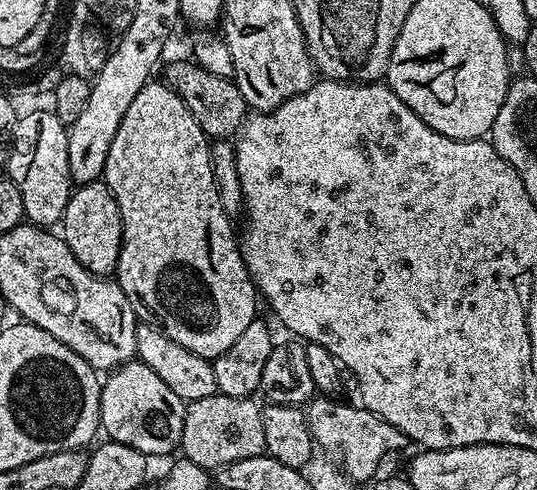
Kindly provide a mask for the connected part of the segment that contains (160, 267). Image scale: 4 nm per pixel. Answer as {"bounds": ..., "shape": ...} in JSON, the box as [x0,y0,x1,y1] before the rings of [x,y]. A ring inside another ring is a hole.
{"bounds":[103,80,257,360],"shape":[[[149,80],[143,85],[141,92],[133,96],[133,104],[129,104],[129,112],[125,112],[125,120],[121,120],[121,128],[117,128],[117,136],[113,136],[113,144],[109,144],[109,160],[105,160],[103,178],[111,190],[111,195],[117,200],[117,208],[121,212],[123,221],[123,243],[119,253],[117,281],[119,287],[125,292],[125,296],[129,296],[129,304],[133,304],[136,319],[155,326],[158,330],[163,330],[165,336],[169,336],[169,340],[177,340],[181,348],[189,348],[189,352],[202,358],[214,360],[217,356],[224,354],[237,341],[237,336],[241,336],[241,332],[245,332],[245,328],[249,328],[249,324],[256,321],[257,291],[255,283],[251,280],[251,273],[247,271],[247,266],[243,263],[243,251],[237,241],[237,230],[231,227],[234,226],[232,219],[228,218],[225,212],[224,199],[213,180],[211,142],[201,128],[201,124],[193,120],[189,108],[185,108],[181,96],[177,96],[177,92],[173,92],[173,88],[166,82]]]}

